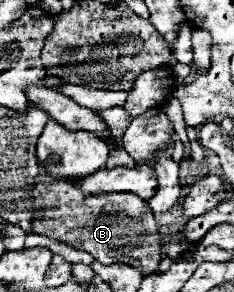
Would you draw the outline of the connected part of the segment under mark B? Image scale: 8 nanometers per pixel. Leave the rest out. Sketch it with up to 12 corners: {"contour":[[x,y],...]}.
{"contour":[[36,178],[36,234],[102,264],[158,270],[146,200]]}

